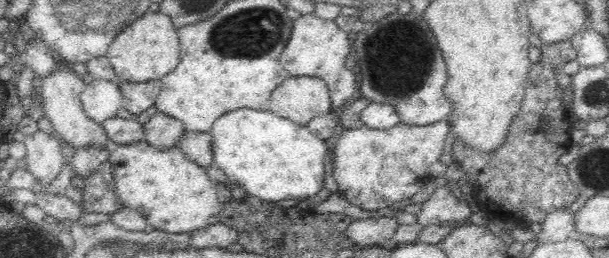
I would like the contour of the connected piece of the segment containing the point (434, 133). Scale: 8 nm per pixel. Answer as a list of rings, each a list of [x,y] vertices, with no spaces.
[[[444,121],[426,126],[398,123],[386,130],[374,130],[362,125],[360,128],[343,129],[335,137],[336,144],[330,155],[333,159],[333,178],[338,184],[339,193],[354,206],[364,210],[378,210],[412,198],[428,180],[428,167],[440,160],[444,150],[444,140],[449,132],[449,124]]]

